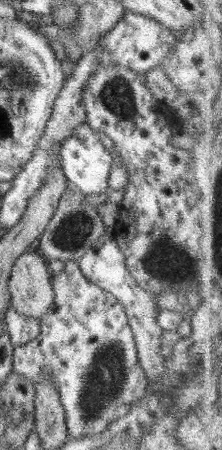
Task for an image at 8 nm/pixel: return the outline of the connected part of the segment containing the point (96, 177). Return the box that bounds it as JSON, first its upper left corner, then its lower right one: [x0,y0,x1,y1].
[60,121,115,193]

